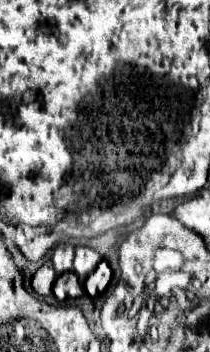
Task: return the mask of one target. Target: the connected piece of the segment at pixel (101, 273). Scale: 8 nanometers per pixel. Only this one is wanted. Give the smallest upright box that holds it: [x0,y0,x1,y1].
[84,260,112,298]

